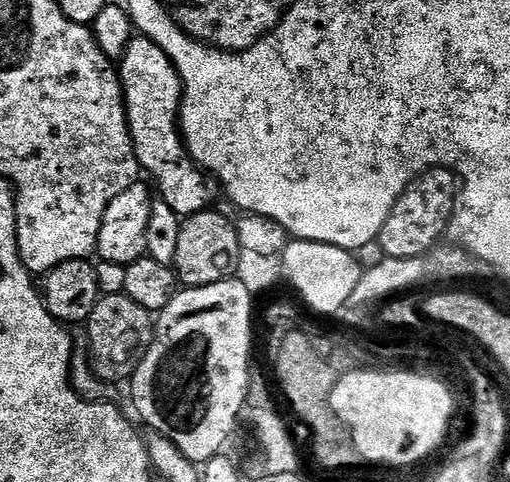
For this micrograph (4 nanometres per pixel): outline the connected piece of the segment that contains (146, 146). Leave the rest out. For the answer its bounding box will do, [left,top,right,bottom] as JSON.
[117,34,212,217]

